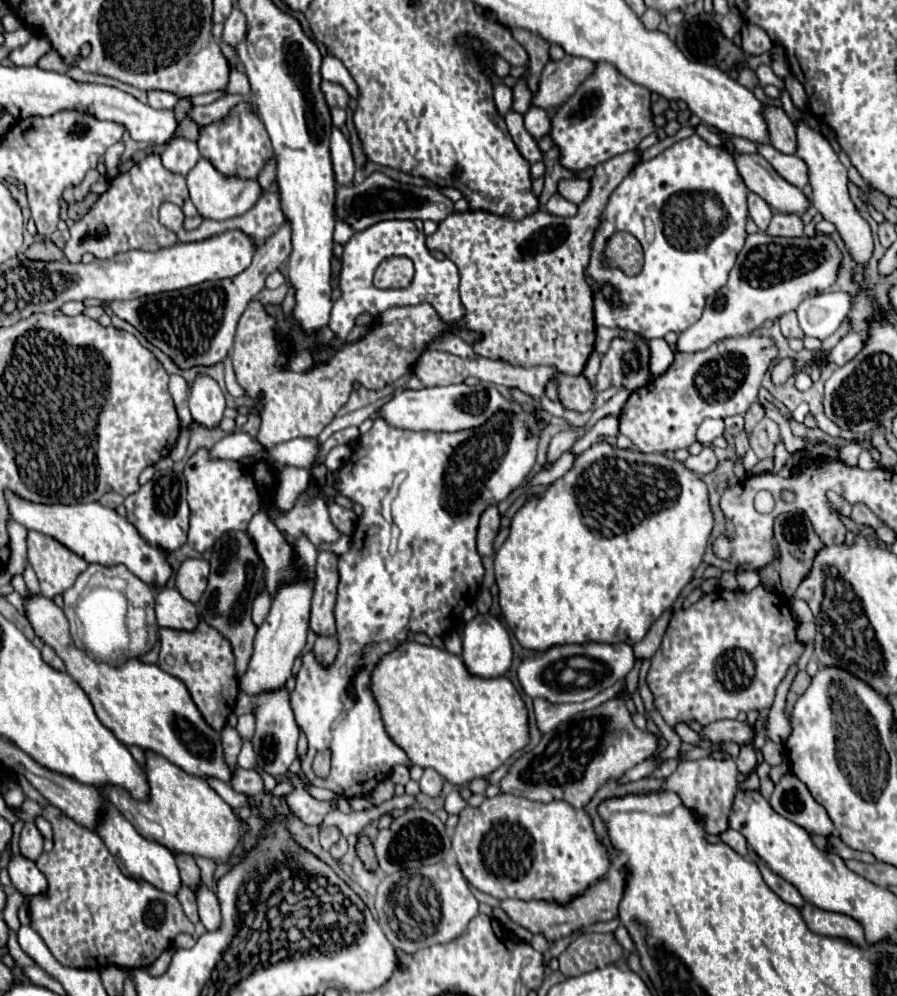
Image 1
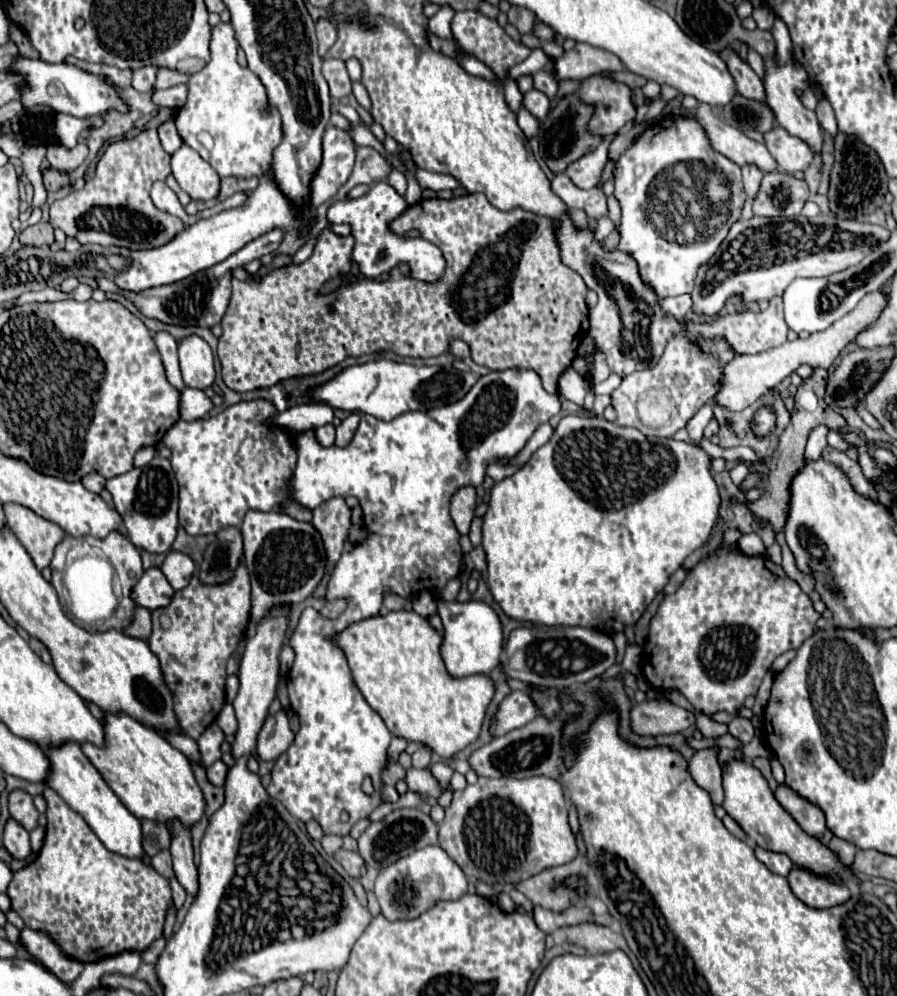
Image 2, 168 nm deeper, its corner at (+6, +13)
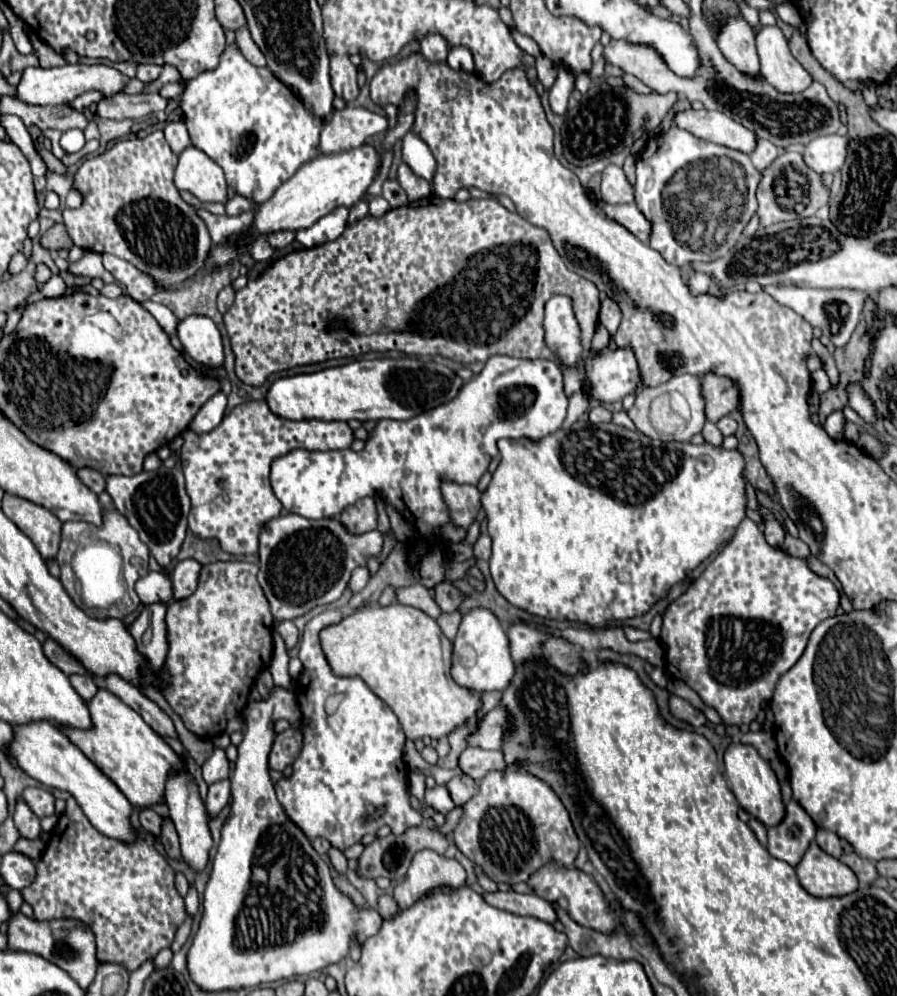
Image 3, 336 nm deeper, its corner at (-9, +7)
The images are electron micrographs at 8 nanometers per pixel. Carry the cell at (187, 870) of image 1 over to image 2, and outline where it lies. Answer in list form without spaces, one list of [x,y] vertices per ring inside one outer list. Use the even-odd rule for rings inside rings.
[[[142,819],[142,831],[144,831],[144,849],[150,857],[154,857],[160,849],[168,849],[170,845],[170,831],[166,823],[156,823],[150,819]]]

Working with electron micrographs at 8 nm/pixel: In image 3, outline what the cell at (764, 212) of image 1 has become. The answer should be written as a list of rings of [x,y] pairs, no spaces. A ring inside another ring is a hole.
[[[759,139],[759,145],[755,147],[755,153],[751,155],[751,161],[753,161],[753,165],[757,167],[757,171],[763,173],[763,171],[775,161],[777,155],[779,155],[779,149],[777,149],[775,145],[771,145],[769,141]]]

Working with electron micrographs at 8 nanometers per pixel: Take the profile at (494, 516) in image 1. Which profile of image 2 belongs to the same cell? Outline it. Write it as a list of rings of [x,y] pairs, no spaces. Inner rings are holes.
[[[460,487],[450,499],[450,517],[462,535],[468,535],[470,523],[474,519],[474,507],[476,491],[472,487]]]

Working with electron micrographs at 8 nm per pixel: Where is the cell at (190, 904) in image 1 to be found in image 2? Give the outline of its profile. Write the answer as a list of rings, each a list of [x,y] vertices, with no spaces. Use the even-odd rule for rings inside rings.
[[[162,849],[160,853],[156,853],[156,855],[152,857],[152,867],[154,867],[160,875],[164,875],[166,879],[174,877],[174,871],[172,871],[172,859],[170,859],[170,851],[168,851],[168,849]]]

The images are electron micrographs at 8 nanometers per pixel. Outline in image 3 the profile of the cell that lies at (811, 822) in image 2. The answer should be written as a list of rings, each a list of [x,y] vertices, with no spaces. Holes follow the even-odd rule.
[[[817,829],[815,841],[825,853],[829,853],[833,857],[841,857],[843,849],[841,849],[841,839],[839,839],[837,833],[831,833],[831,831],[825,831],[825,829]]]

